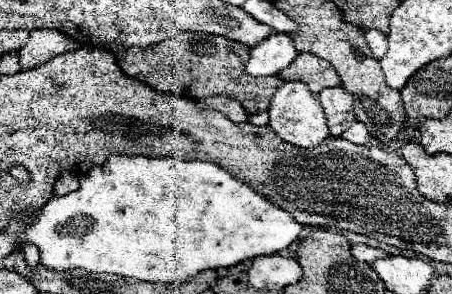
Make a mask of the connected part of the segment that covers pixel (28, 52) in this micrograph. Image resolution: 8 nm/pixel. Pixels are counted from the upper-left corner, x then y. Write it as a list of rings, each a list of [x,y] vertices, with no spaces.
[[[37,29],[31,31],[29,41],[19,51],[19,65],[21,69],[33,69],[49,59],[53,59],[59,53],[77,51],[83,47],[79,39],[73,39],[71,35],[57,31],[57,29]]]

